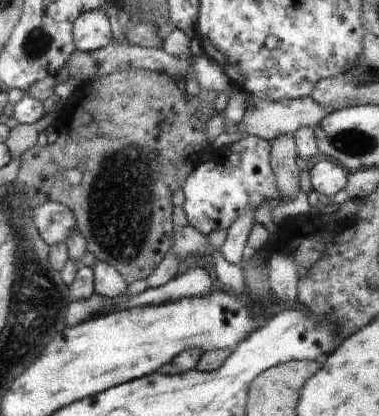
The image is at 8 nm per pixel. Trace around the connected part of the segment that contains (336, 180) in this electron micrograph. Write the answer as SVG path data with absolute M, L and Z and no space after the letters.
M325 157L316 158L309 167L313 189L323 195L333 197L347 183L347 173L338 162Z

